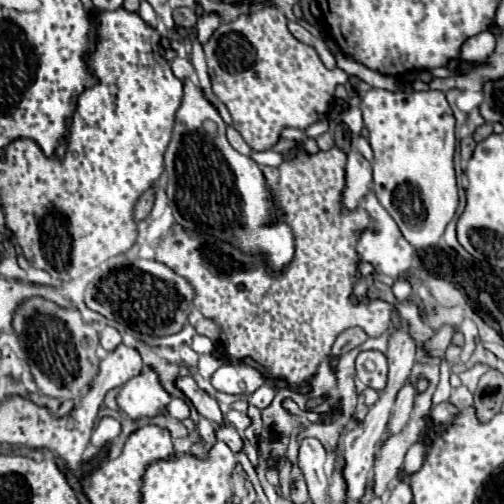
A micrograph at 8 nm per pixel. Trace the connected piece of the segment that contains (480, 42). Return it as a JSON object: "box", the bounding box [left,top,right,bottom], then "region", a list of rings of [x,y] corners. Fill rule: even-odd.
{"box":[460,32,496,62],"region":[[[480,32],[468,38],[468,42],[464,42],[464,46],[460,48],[460,58],[466,62],[482,62],[494,52],[494,46],[496,36],[492,32]]]}

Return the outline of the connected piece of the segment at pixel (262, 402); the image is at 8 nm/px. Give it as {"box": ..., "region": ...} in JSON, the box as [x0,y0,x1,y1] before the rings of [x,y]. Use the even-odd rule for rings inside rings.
{"box":[248,384,276,408],"region":[[[264,384],[264,386],[260,386],[250,398],[248,398],[248,402],[252,404],[252,406],[256,406],[256,408],[266,408],[270,402],[272,402],[273,398],[276,395],[276,386],[272,386],[272,384]]]}

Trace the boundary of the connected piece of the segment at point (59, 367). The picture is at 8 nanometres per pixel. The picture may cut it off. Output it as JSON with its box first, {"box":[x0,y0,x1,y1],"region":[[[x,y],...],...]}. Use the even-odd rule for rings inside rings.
{"box":[12,296,98,400],"region":[[[32,296],[16,308],[12,328],[20,342],[26,340],[26,354],[32,378],[46,396],[58,400],[76,400],[84,392],[88,392],[88,386],[92,384],[98,366],[98,332],[92,324],[82,320],[78,308],[60,308],[46,298]]]}

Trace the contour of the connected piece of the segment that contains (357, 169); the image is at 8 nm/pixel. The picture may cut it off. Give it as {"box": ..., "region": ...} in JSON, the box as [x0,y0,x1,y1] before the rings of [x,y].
{"box":[344,152,372,210],"region":[[[360,152],[348,154],[348,166],[346,166],[346,188],[344,188],[344,206],[348,210],[354,210],[362,200],[364,194],[368,194],[372,184],[372,166]]]}

